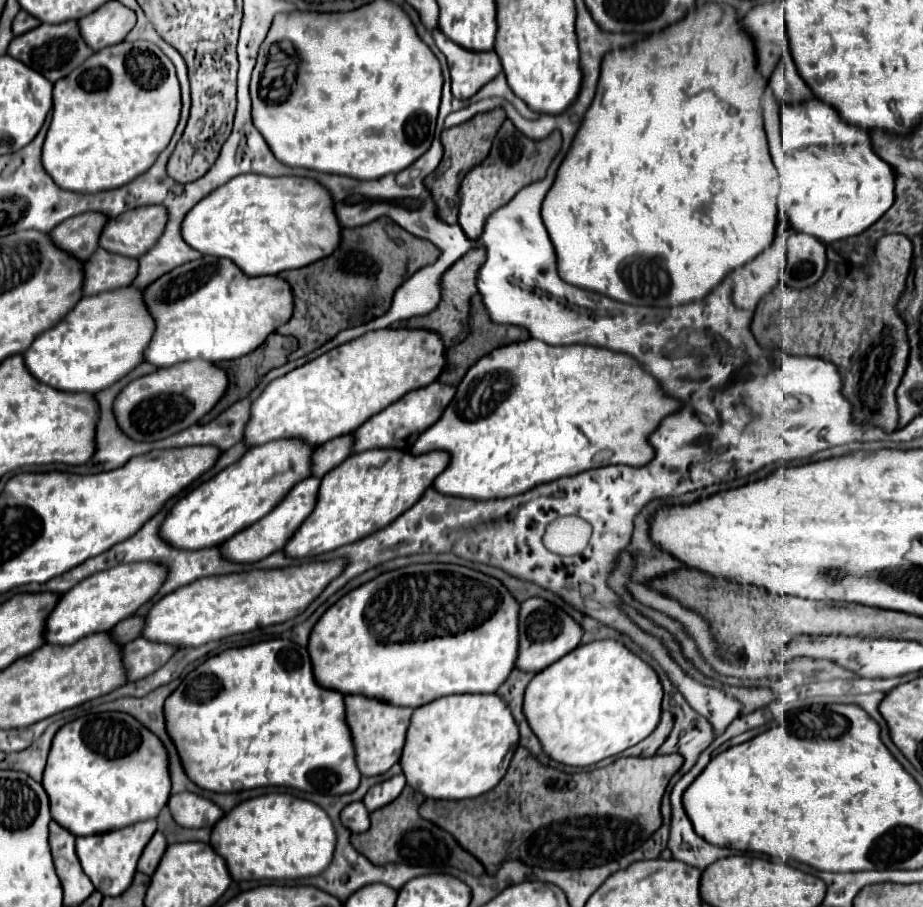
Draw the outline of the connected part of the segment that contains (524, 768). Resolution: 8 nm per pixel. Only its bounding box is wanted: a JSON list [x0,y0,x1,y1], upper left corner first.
[419,746,683,874]

